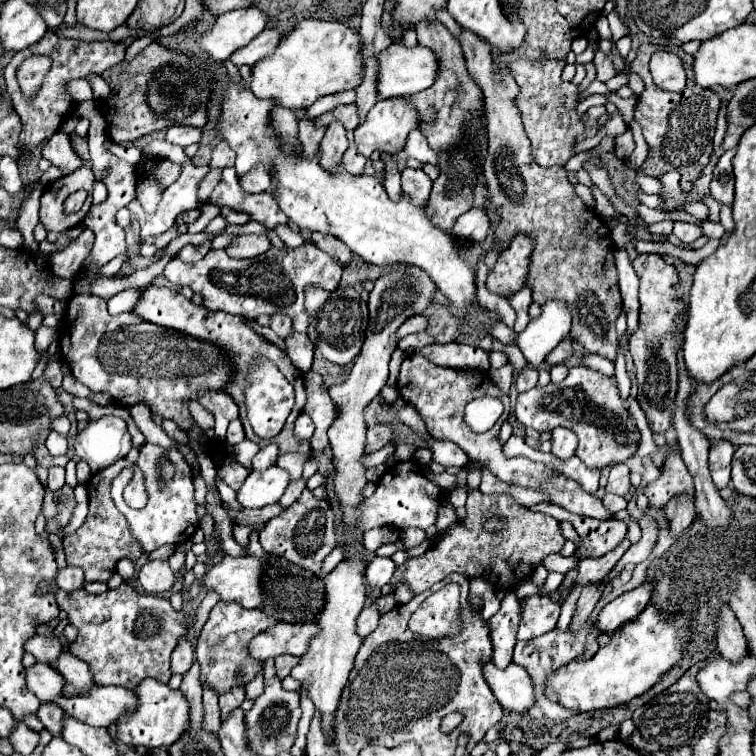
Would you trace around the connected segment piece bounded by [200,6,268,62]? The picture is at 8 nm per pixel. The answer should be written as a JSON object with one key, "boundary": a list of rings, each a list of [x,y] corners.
{"boundary":[[[256,6],[232,10],[216,16],[216,22],[200,34],[202,52],[224,62],[232,52],[246,46],[266,26],[266,14]]]}

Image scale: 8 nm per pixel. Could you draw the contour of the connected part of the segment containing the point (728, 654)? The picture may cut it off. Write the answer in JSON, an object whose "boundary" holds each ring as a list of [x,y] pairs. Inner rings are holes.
{"boundary":[[[728,604],[720,608],[718,618],[716,618],[716,642],[718,642],[718,650],[722,652],[722,656],[732,662],[736,662],[736,658],[740,660],[744,652],[748,652],[742,626]]]}

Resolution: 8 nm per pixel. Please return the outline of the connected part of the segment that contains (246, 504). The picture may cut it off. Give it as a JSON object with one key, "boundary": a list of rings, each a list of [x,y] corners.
{"boundary":[[[278,466],[250,472],[242,488],[236,492],[236,500],[242,508],[264,508],[268,504],[276,504],[282,498],[288,482],[288,472]]]}

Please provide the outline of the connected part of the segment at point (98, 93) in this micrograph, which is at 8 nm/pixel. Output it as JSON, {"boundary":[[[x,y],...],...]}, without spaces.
{"boundary":[[[92,76],[92,78],[88,78],[88,80],[90,80],[90,84],[92,84],[94,98],[104,100],[104,98],[108,98],[108,96],[110,96],[110,86],[108,86],[100,76]]]}

